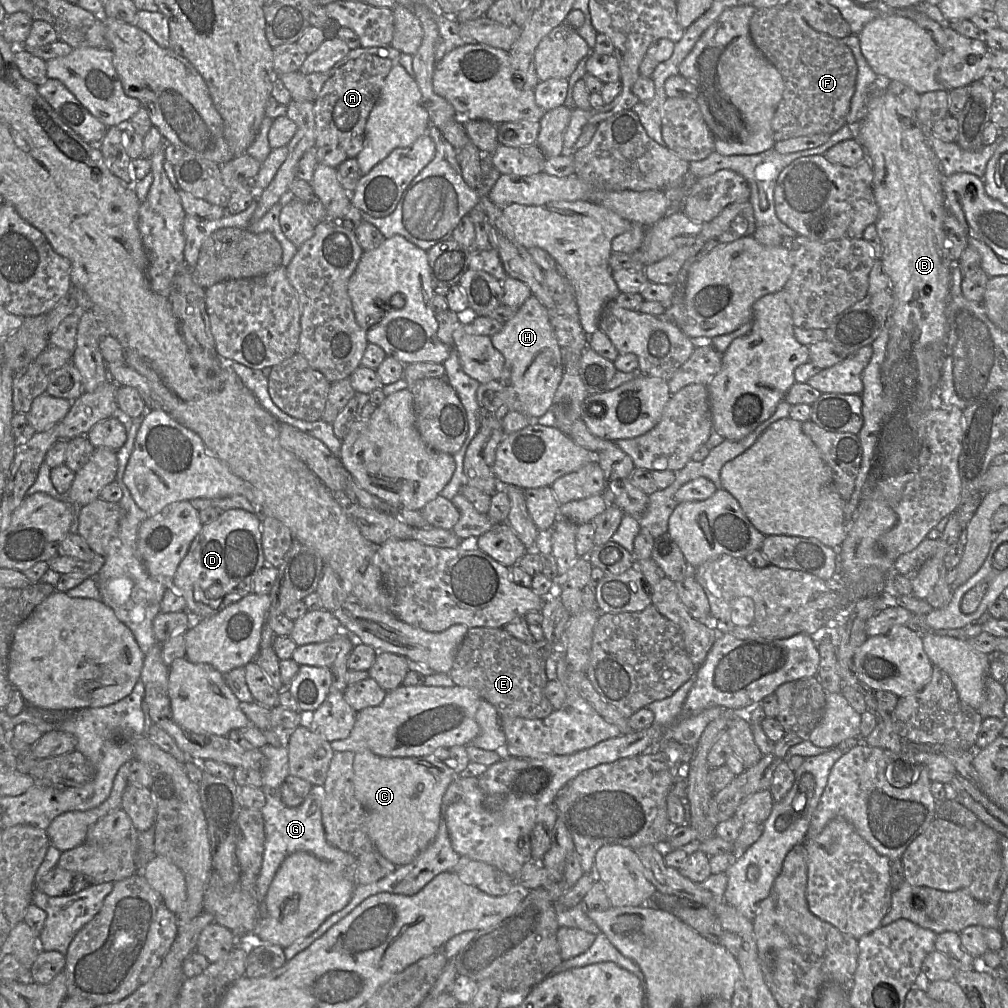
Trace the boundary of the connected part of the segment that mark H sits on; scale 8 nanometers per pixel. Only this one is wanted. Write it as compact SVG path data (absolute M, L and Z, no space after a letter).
M533 294L518 309L502 330L491 336L493 346L505 358L500 382L508 390L506 410L528 416L533 422L551 409L555 392L563 376L562 347L550 324L549 310Z

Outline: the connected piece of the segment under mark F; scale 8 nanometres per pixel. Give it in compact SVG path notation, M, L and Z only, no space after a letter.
M787 4L757 9L750 19L749 31L755 46L783 77L783 97L771 122L775 142L822 133L834 134L841 129L847 123L858 72L856 60L850 48L840 38L831 37L813 29Z

